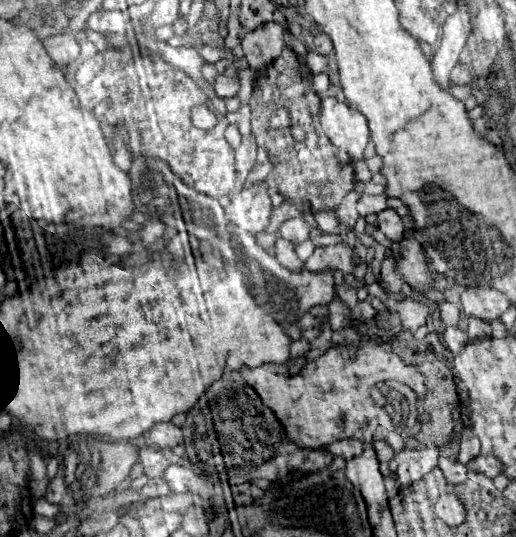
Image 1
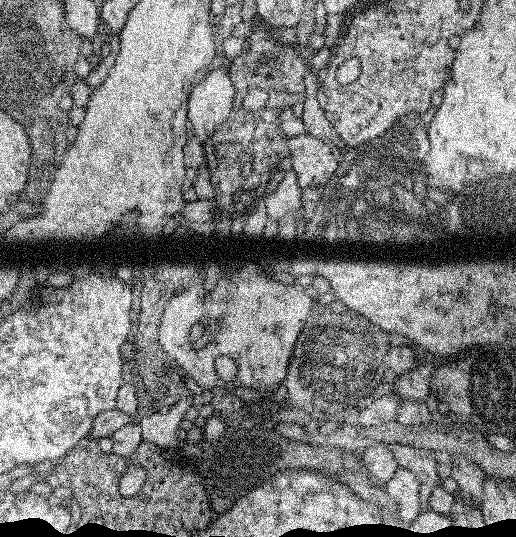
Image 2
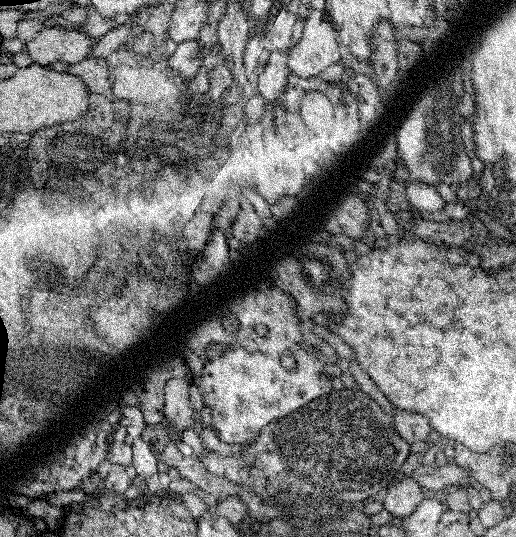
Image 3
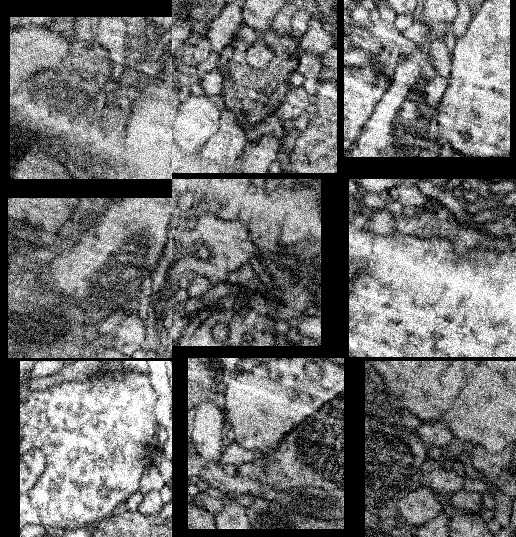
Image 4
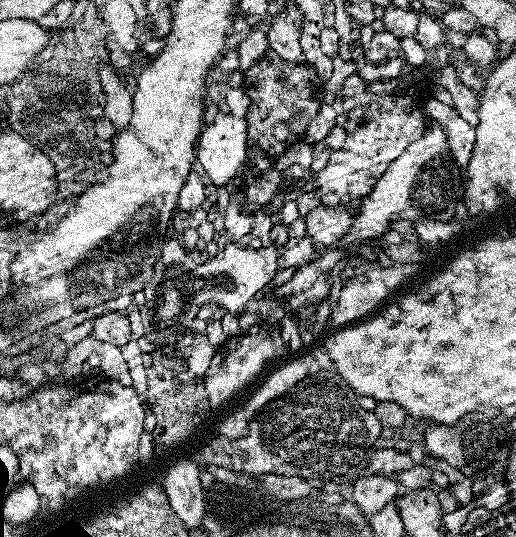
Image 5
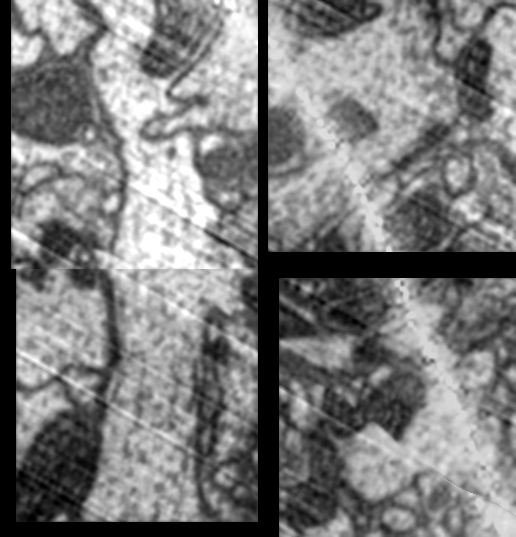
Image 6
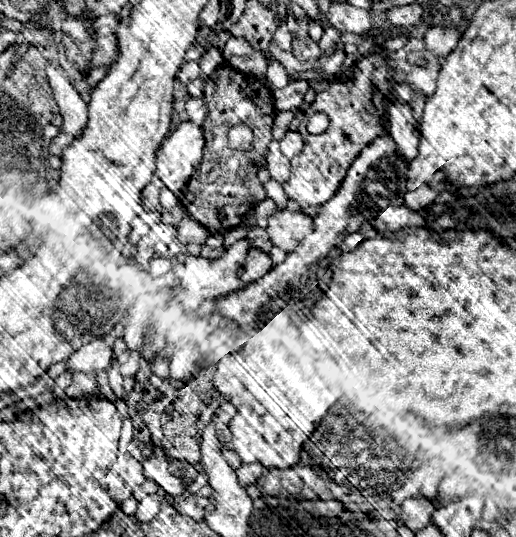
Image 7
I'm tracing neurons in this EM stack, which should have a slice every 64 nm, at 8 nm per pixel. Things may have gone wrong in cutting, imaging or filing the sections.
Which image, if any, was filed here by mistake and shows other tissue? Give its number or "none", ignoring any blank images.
6

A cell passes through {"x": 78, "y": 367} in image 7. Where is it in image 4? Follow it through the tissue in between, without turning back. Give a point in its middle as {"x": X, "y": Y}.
{"x": 130, "y": 334}

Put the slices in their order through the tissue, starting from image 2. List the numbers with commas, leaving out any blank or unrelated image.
2, 1, 7, 5, 4, 3

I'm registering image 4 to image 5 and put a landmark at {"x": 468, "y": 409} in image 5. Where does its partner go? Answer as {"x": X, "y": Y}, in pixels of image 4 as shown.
{"x": 513, "y": 435}

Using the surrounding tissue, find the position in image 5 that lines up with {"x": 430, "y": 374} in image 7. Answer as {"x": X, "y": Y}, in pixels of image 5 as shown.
{"x": 409, "y": 369}

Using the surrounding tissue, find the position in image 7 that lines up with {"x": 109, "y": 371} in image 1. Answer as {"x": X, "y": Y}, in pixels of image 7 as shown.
{"x": 453, "y": 354}

